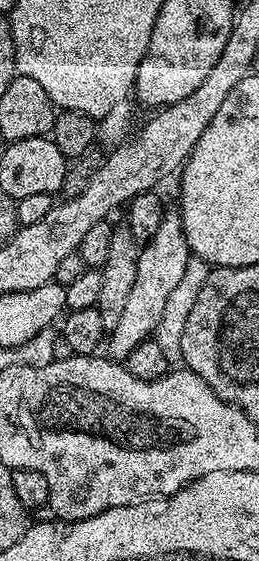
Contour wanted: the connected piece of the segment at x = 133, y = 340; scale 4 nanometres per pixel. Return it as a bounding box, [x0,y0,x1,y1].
[107,212,190,362]

